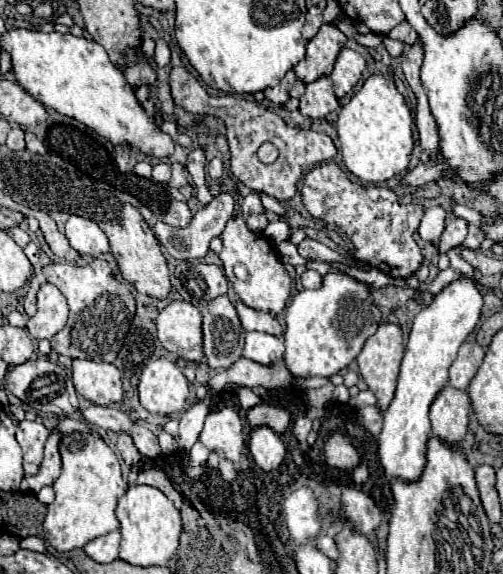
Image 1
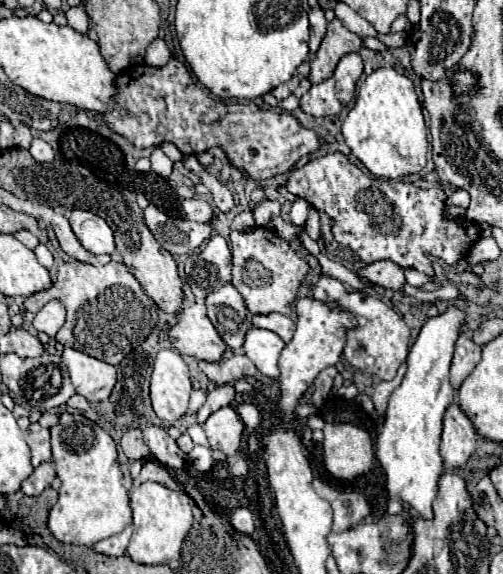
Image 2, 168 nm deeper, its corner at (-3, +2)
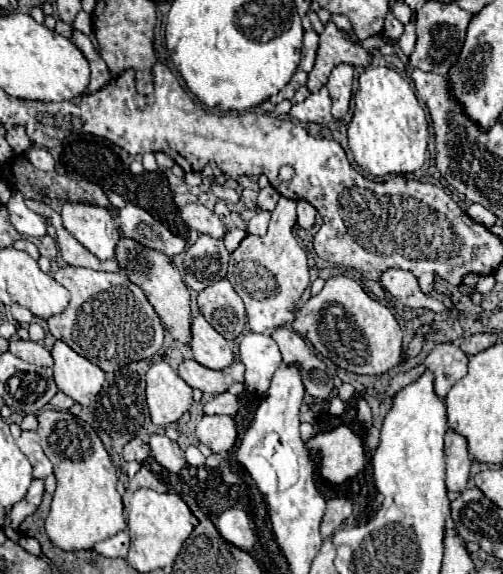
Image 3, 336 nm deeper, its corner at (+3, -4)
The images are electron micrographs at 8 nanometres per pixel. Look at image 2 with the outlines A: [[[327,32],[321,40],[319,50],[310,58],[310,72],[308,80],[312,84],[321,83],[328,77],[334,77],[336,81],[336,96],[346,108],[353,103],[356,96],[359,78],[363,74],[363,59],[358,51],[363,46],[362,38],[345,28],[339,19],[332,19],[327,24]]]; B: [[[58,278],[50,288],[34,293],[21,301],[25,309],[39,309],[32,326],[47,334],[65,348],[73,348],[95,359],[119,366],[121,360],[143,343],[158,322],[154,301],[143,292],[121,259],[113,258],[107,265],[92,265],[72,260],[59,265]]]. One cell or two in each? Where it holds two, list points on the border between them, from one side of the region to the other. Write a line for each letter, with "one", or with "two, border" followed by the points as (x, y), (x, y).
A: two, border (357, 52), (347, 52), (336, 63), (332, 76)
B: two, border (45, 305), (52, 298), (57, 298), (65, 309), (64, 322), (52, 338)

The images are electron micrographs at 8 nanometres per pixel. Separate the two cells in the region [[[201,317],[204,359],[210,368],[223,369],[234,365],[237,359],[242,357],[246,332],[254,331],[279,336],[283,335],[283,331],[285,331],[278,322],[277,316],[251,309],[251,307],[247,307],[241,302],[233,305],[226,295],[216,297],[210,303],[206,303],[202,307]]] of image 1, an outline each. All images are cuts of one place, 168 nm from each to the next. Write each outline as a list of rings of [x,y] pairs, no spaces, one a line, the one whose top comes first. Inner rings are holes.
[[[226,295],[206,303],[201,310],[203,350],[210,368],[228,368],[242,357],[246,330],[235,305]]]
[[[238,302],[235,304],[235,308],[244,330],[247,332],[262,332],[270,335],[279,336],[283,335],[282,325],[280,325],[277,316],[271,315],[264,311],[257,311],[247,307],[244,303]]]

